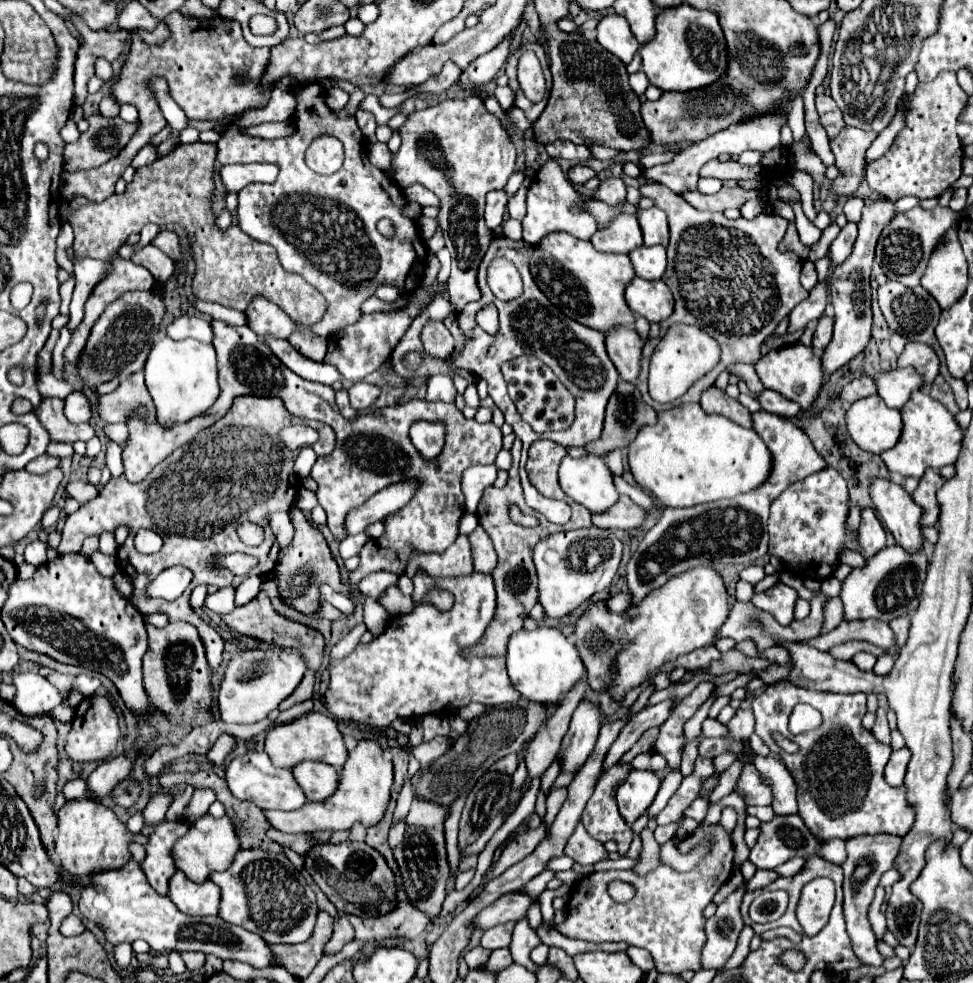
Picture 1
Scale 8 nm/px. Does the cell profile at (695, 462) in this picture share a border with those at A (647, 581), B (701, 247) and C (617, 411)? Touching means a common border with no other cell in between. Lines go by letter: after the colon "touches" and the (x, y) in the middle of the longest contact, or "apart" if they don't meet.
A: touches (738, 493)
B: touches (686, 402)
C: touches (641, 426)

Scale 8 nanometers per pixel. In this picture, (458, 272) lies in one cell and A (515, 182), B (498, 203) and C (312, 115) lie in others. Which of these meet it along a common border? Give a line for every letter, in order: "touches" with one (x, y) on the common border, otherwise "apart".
A: touches (507, 180)
B: touches (484, 208)
C: touches (397, 184)

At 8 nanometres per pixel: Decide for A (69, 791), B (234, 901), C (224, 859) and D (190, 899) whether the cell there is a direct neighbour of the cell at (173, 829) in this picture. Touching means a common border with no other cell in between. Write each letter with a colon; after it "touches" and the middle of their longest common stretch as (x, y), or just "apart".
A: apart
B: apart
C: touches (173, 844)
D: touches (168, 881)

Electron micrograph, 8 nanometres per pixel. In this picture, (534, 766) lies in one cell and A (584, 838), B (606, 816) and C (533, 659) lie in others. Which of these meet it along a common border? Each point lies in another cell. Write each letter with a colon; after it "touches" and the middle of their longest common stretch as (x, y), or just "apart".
A: apart
B: apart
C: touches (572, 687)

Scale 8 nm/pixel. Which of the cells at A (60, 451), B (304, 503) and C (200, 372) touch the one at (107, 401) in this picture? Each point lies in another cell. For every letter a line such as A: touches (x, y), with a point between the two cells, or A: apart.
A: apart
B: apart
C: touches (147, 388)

